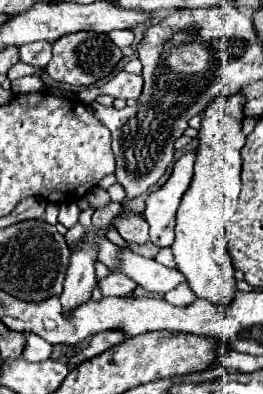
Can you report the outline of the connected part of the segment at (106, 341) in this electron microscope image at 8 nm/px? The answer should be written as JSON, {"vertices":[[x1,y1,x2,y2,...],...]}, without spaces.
{"vertices":[[104,330,104,332,94,334,90,346,88,346,84,352,80,352,78,356,74,356,74,358,70,360,70,366,76,366,76,364,80,364,80,362,86,360,86,358,96,356,98,352,104,352,104,350,120,344,124,338,126,338,126,334,124,334,122,330]]}

